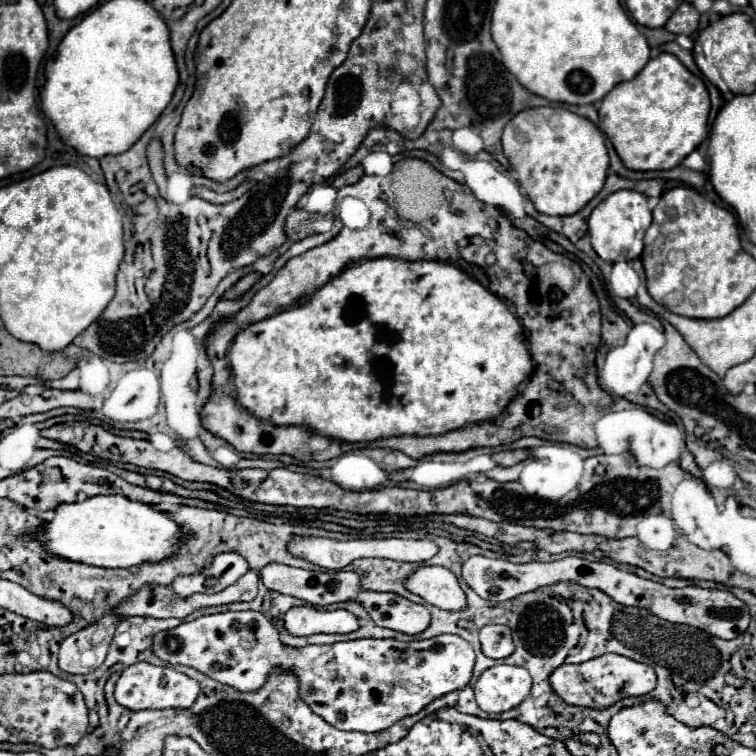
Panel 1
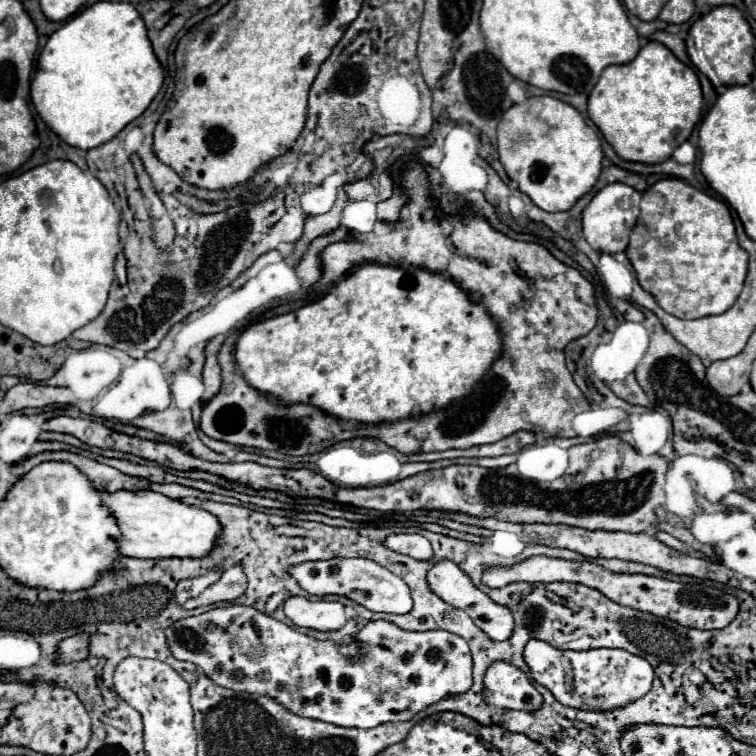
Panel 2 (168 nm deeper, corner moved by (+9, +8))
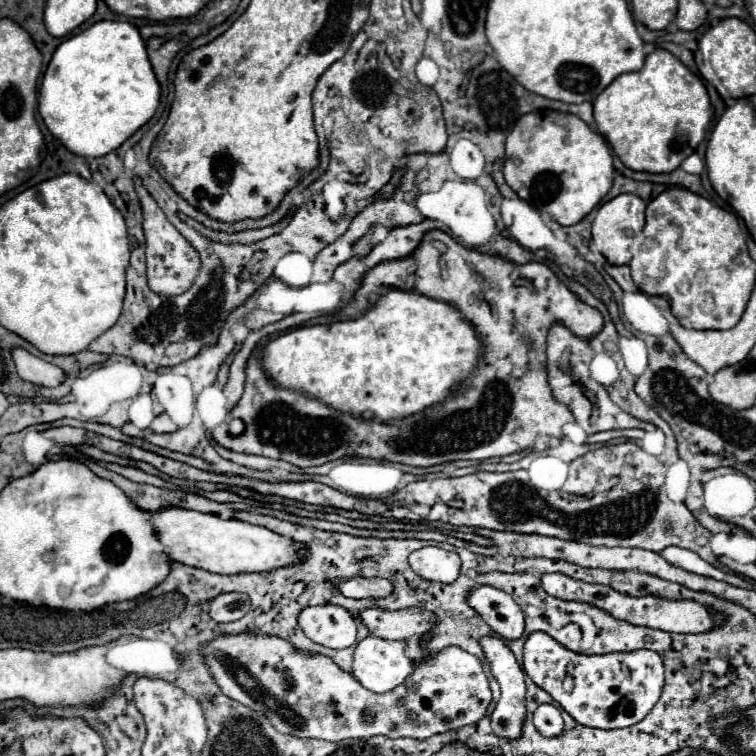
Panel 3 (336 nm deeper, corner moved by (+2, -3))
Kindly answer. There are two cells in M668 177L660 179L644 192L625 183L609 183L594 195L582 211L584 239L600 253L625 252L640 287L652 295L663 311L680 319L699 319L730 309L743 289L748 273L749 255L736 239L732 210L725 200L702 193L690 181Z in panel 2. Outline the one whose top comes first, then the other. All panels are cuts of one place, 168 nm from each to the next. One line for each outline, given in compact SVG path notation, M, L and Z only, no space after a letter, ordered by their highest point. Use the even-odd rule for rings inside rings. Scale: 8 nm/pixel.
M668 177L660 179L641 192L641 214L632 228L625 255L631 262L640 287L652 295L663 311L680 319L699 319L718 315L730 309L743 289L748 273L749 255L736 239L732 210L725 200L702 193L690 181Z
M609 183L594 195L582 211L582 233L584 239L600 253L626 252L632 228L640 217L641 192L625 183Z

